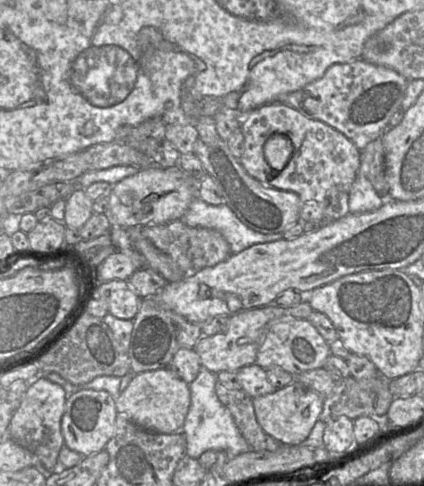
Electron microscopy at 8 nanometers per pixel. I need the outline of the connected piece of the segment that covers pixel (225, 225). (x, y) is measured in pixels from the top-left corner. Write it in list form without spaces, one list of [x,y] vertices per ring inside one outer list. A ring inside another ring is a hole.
[[[199,197],[193,198],[180,221],[189,227],[202,227],[218,231],[229,244],[231,254],[259,243],[275,242],[283,239],[283,233],[262,234],[243,224],[225,204],[210,205]]]

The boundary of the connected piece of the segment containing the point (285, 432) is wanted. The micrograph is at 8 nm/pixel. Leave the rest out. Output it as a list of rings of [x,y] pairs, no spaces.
[[[298,381],[271,394],[252,398],[256,420],[263,431],[284,445],[300,445],[312,431],[322,412],[324,397]]]

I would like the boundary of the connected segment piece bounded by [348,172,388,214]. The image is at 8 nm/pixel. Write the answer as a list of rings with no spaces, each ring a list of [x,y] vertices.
[[[357,172],[348,192],[349,213],[360,214],[379,209],[387,200],[387,195],[379,195],[361,173]]]

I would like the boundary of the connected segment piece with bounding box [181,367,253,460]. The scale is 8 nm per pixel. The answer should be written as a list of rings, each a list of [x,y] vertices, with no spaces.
[[[202,367],[196,379],[189,384],[191,402],[181,432],[186,439],[186,455],[194,459],[208,450],[225,451],[229,460],[241,453],[253,451],[241,435],[230,411],[218,399],[216,382],[216,375]]]

